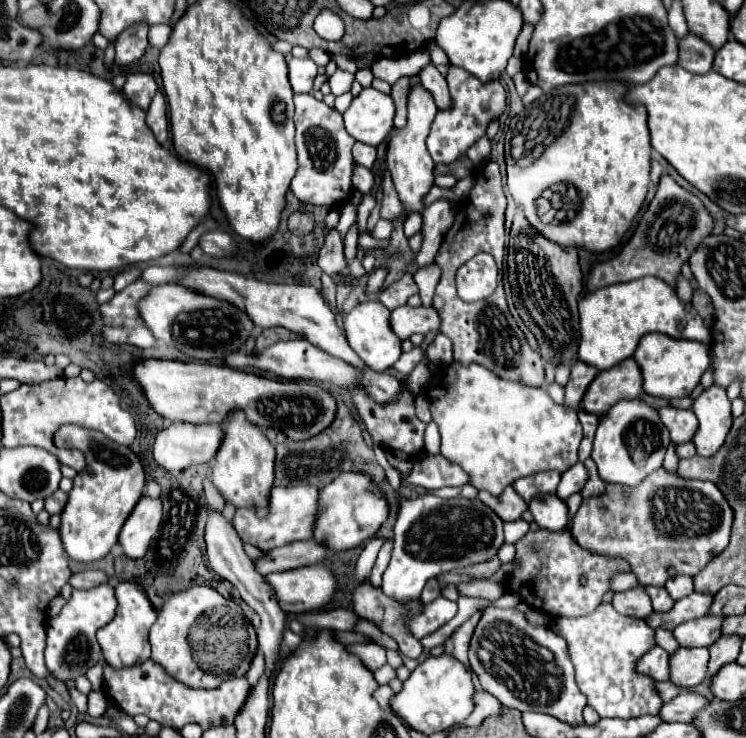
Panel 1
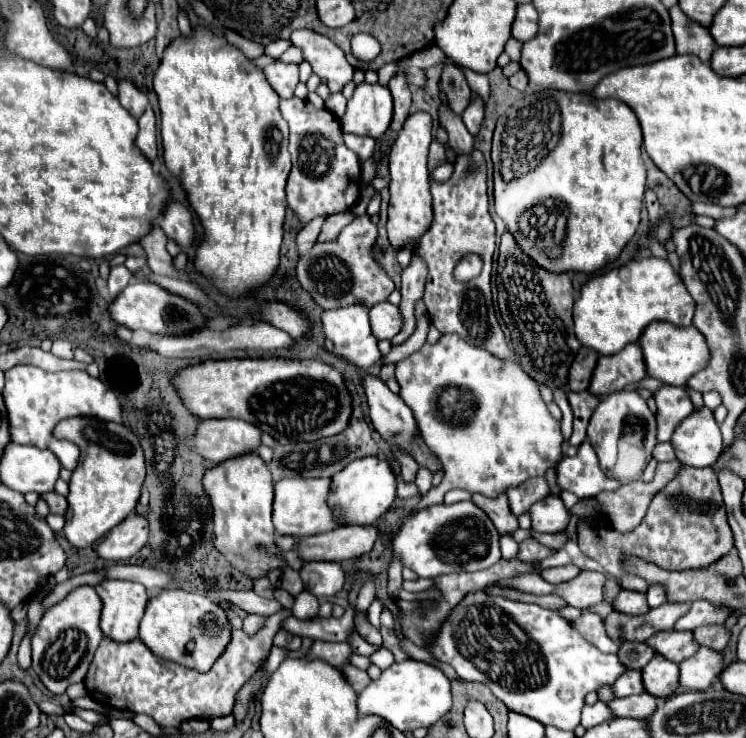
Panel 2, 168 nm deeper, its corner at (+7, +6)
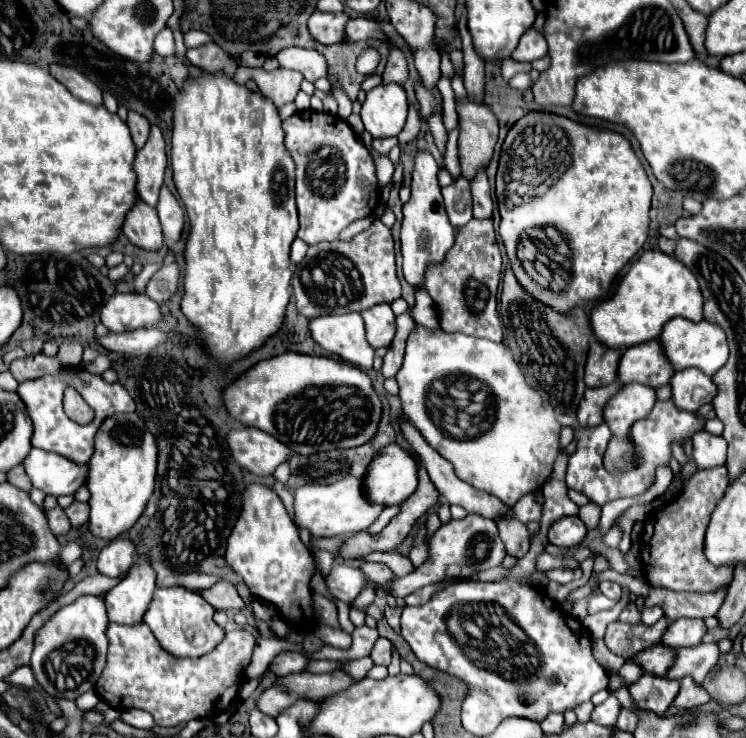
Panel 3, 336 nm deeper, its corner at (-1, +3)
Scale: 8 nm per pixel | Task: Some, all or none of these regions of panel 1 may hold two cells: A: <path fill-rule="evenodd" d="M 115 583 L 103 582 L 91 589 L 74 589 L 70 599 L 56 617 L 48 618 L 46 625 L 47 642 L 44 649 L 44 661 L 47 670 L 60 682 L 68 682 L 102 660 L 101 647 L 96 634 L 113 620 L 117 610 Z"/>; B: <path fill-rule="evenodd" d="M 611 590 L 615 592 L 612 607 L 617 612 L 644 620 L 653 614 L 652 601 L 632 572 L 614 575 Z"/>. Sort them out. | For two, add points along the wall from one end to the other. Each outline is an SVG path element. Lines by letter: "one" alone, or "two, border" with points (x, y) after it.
A: one
B: two, border (642, 586), (628, 588), (615, 592)

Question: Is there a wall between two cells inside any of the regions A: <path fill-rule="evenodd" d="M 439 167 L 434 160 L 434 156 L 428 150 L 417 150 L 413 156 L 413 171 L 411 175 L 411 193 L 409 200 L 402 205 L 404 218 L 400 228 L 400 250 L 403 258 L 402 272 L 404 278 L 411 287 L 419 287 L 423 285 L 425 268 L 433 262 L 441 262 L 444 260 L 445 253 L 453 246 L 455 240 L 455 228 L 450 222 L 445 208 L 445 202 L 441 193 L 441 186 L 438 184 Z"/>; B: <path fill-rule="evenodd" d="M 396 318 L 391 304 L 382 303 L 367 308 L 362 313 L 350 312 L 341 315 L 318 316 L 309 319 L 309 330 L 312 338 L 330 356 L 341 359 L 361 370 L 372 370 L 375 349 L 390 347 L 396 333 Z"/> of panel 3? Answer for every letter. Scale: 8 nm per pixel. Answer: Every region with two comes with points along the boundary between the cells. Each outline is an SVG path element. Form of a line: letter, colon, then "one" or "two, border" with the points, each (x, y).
A: one
B: two, border (361, 313), (365, 339), (375, 348)

